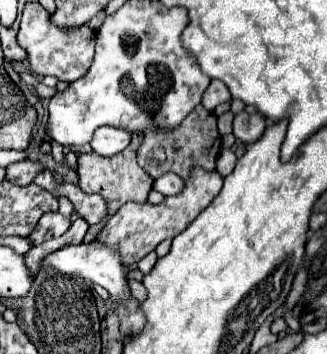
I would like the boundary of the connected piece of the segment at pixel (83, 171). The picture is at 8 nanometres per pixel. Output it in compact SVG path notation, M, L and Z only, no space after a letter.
M133 133L131 145L127 149L123 149L121 153L113 155L113 157L101 157L97 153L83 153L77 157L77 173L79 173L78 185L85 193L99 193L101 197L105 197L109 201L109 217L123 207L127 201L135 201L135 203L147 203L147 195L153 187L153 179L137 165L135 159L135 151L141 143L143 135L141 133Z

